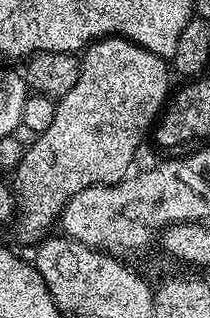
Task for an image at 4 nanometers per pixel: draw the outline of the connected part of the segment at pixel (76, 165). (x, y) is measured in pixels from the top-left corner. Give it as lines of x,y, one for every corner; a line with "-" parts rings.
100,38
82,51
77,84
64,98
55,102
53,124
34,139
39,145
39,238
51,230
54,222
56,225
65,204
73,196
85,188
108,186
126,178
142,138
146,134
148,137
168,101
171,78
173,74
168,59
133,44
127,38

